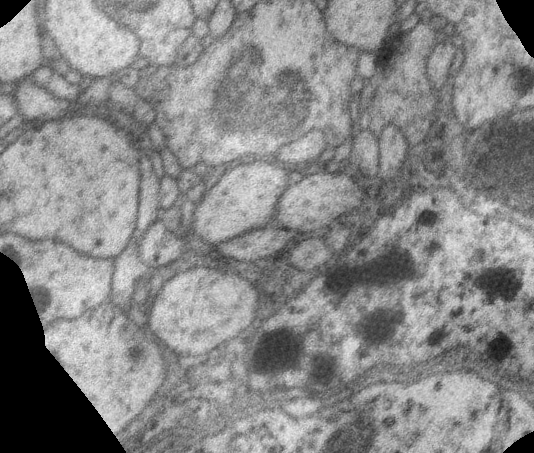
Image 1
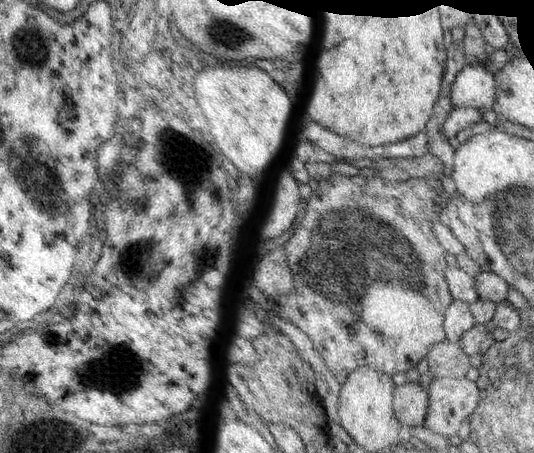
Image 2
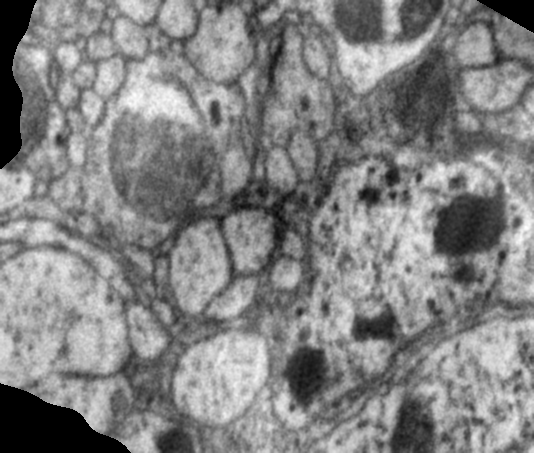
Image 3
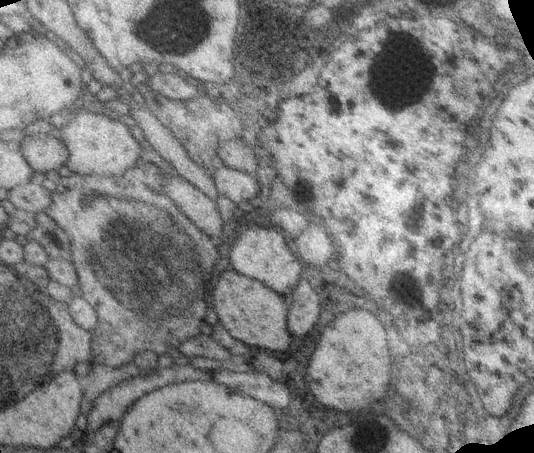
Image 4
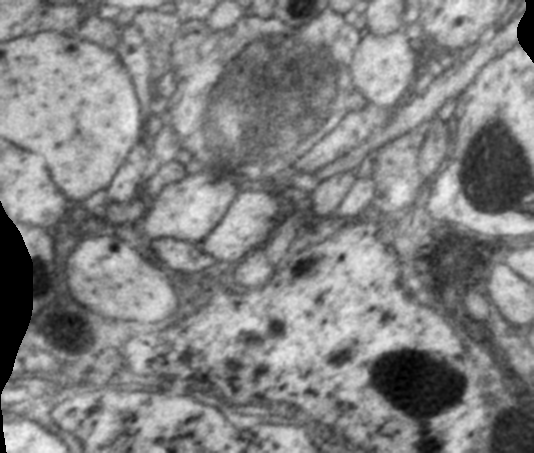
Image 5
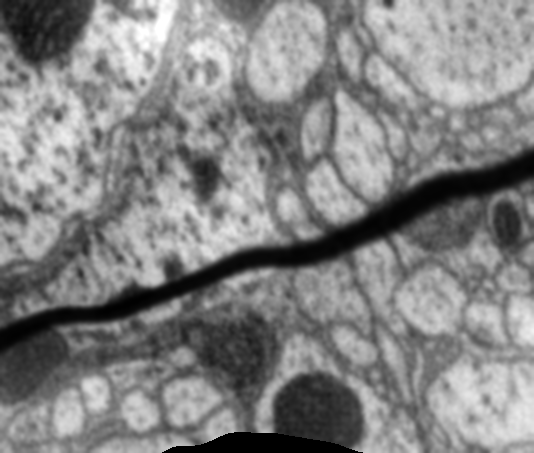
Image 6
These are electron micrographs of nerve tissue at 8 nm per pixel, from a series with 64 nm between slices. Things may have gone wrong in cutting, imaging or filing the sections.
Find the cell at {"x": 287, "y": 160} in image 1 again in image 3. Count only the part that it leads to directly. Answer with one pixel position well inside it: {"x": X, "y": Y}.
{"x": 237, "y": 171}

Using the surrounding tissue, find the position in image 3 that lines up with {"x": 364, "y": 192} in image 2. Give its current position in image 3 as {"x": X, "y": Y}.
{"x": 117, "y": 216}

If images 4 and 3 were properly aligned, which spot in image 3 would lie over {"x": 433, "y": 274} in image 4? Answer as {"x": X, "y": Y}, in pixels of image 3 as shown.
{"x": 339, "y": 385}

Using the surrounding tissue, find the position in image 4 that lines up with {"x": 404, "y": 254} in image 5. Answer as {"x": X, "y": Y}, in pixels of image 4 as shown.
{"x": 277, "y": 96}

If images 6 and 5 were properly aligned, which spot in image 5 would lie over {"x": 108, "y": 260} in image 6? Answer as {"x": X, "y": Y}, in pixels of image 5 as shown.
{"x": 356, "y": 414}

